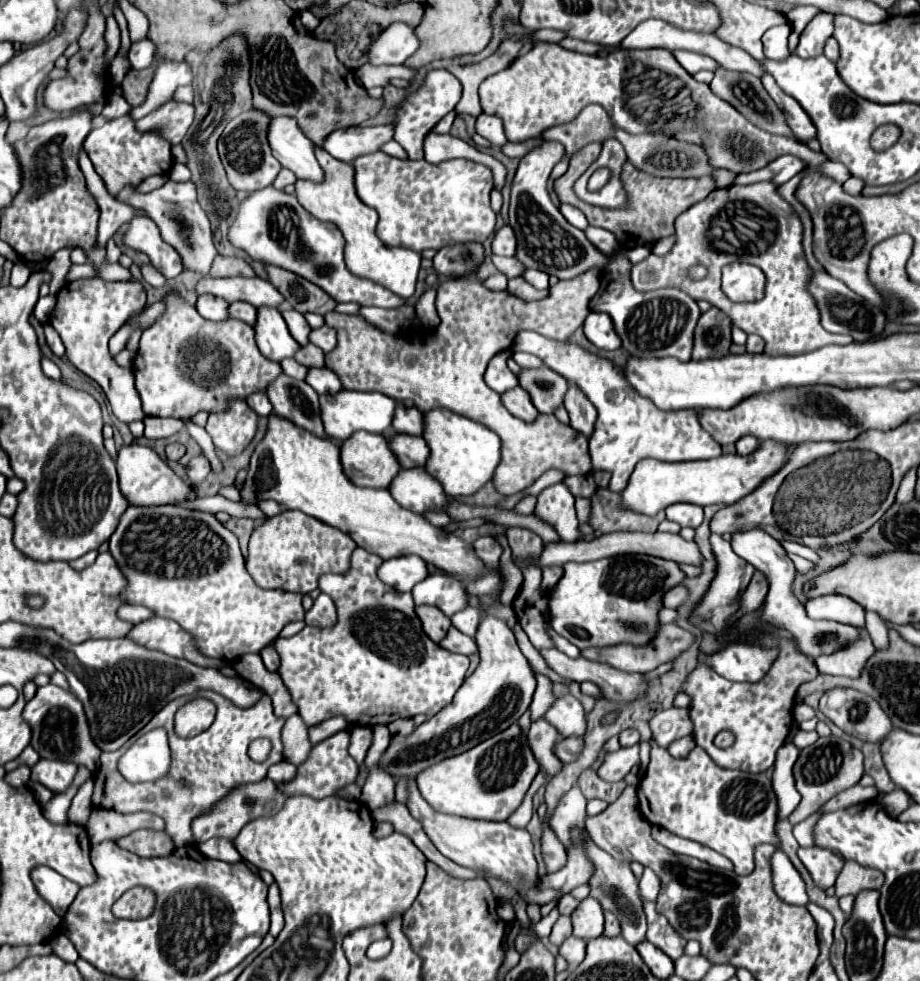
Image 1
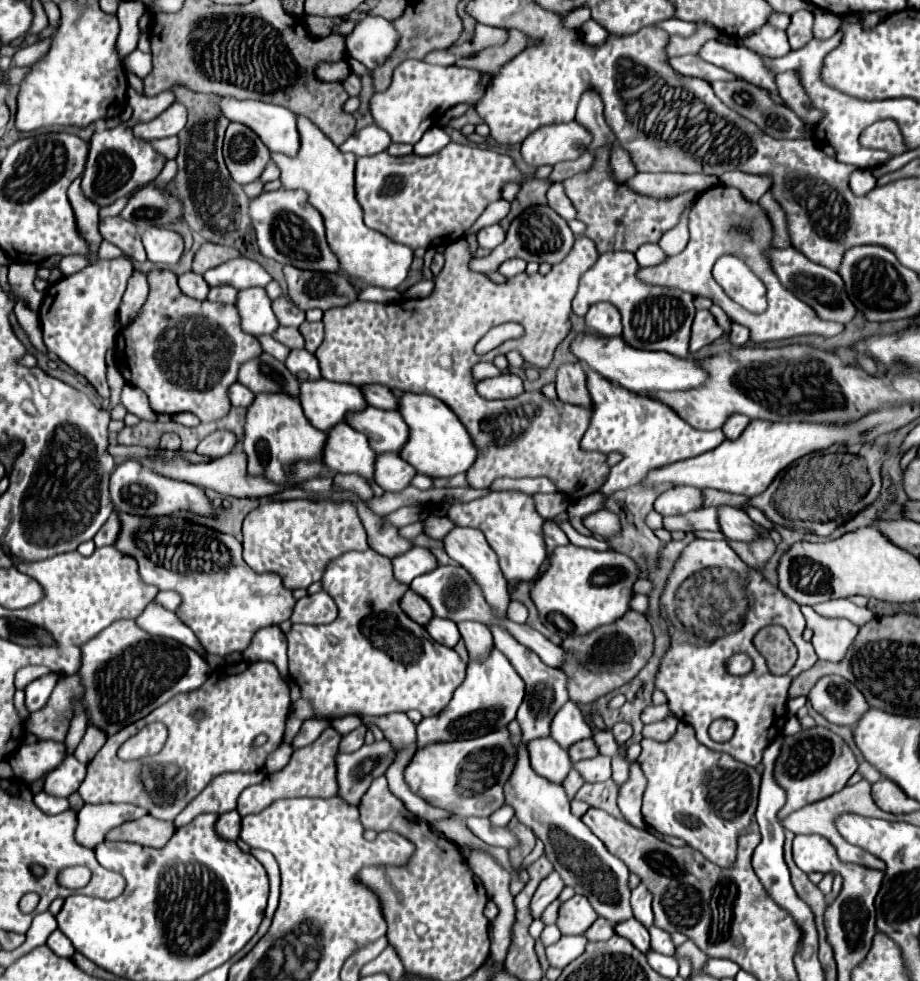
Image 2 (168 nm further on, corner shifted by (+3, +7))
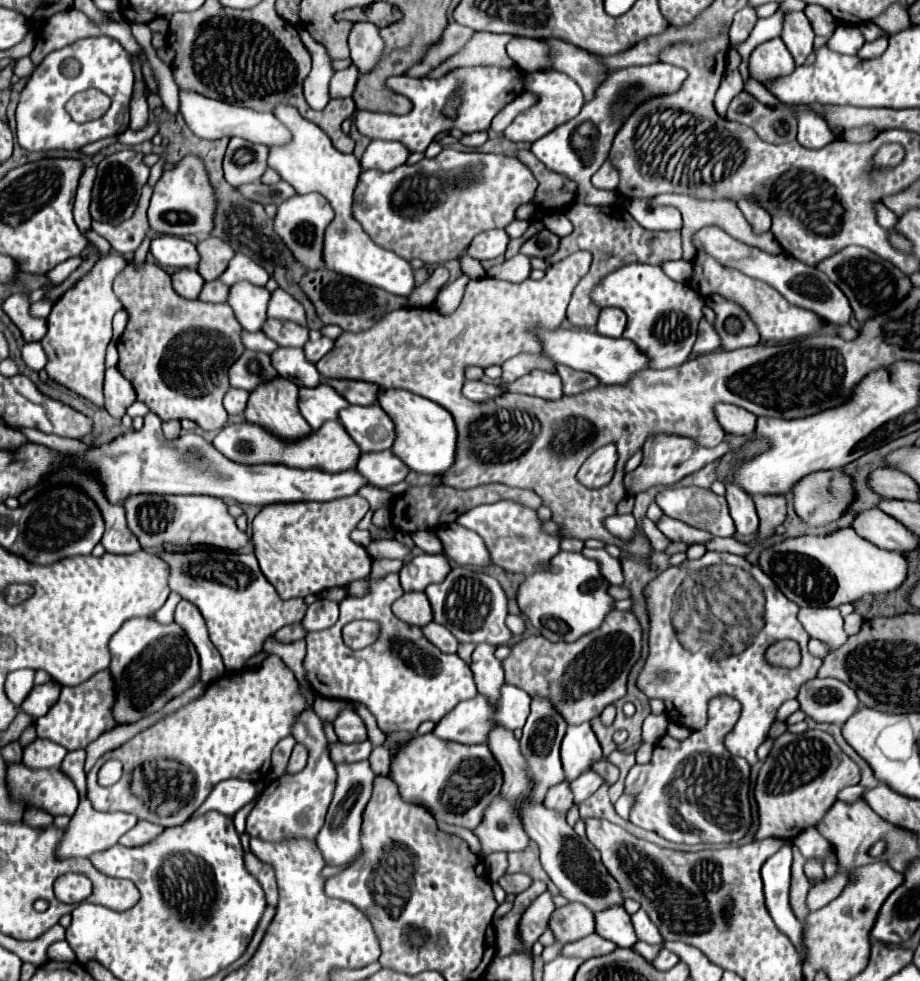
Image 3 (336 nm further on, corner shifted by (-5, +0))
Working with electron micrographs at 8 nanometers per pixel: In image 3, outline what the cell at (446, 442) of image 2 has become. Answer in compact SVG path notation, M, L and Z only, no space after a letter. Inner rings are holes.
M404 389L382 391L378 405L394 419L396 425L396 441L392 453L400 457L412 471L424 475L444 475L452 469L456 463L458 433L452 415L442 405Z

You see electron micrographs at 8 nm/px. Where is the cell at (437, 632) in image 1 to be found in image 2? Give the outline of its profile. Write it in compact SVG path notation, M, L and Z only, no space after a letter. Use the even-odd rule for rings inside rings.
M408 588L406 594L402 596L402 610L404 610L414 622L418 622L418 624L422 624L422 626L434 616L430 604L428 604L422 596L418 596L414 590L410 590L410 588Z

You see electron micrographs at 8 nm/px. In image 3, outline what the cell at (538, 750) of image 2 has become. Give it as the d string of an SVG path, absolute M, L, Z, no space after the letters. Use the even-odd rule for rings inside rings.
M564 779L564 781L558 783L558 785L552 785L552 787L548 789L548 793L546 793L546 799L544 799L546 807L558 809L558 811L562 811L562 813L566 813L566 811L570 809L572 801L574 801L574 799L572 799L572 789L570 789L570 781L568 781L568 779Z

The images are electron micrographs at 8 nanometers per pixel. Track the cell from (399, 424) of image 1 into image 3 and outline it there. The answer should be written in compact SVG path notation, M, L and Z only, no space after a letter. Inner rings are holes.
M326 381L328 385L332 385L334 389L342 391L342 395L346 395L346 399L352 405L374 405L378 403L378 395L380 395L380 387L374 383L366 383L366 381Z

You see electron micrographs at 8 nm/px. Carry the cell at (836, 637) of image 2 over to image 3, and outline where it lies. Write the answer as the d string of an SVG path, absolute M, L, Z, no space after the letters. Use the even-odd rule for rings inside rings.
M800 609L800 623L806 633L818 641L824 641L830 651L836 651L848 641L848 633L844 631L844 619L838 609Z

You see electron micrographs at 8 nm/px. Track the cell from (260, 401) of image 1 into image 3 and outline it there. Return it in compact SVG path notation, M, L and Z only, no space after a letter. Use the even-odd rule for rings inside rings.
M230 389L224 397L224 407L228 411L228 415L242 415L246 409L250 393L242 391L242 389Z

